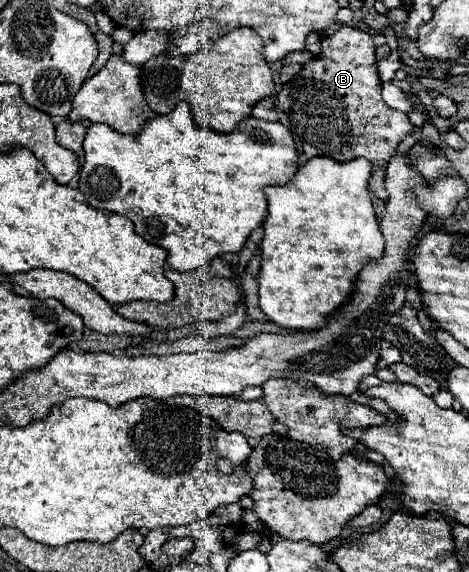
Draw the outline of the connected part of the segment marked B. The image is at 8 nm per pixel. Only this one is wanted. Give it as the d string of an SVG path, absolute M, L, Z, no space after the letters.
M340 26L332 36L326 36L322 40L322 52L302 66L302 70L282 86L278 94L278 108L288 116L290 128L294 134L302 140L304 156L310 160L314 156L328 156L334 160L352 160L352 158L366 158L372 164L372 176L370 176L370 190L376 198L386 200L388 194L384 190L384 172L394 156L394 150L398 142L414 128L412 122L404 112L392 110L382 100L382 80L378 76L378 58L376 58L376 46L372 44L372 36L364 30L352 28L352 26Z

